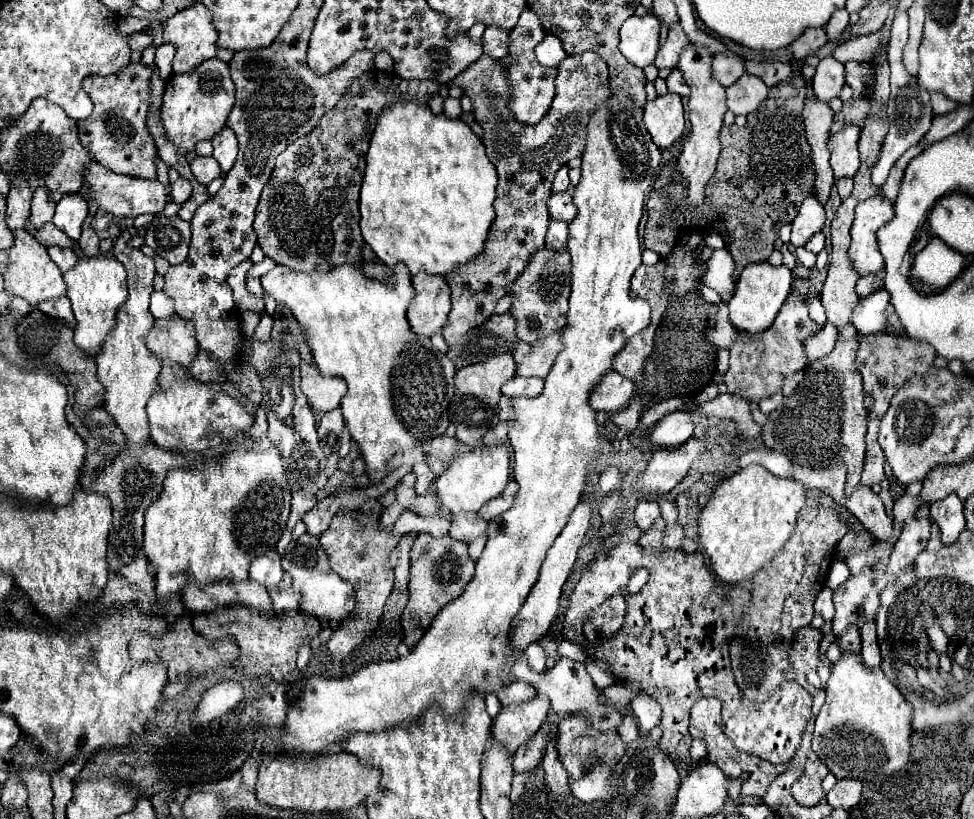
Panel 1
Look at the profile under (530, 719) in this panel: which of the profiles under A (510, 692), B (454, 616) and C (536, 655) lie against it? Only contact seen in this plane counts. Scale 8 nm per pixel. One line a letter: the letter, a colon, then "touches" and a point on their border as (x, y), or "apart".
A: touches (520, 702)
B: touches (548, 699)
C: apart

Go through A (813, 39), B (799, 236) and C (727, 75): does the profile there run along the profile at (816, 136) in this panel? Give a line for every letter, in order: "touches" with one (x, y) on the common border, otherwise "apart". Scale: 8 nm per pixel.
A: apart
B: touches (818, 200)
C: apart

